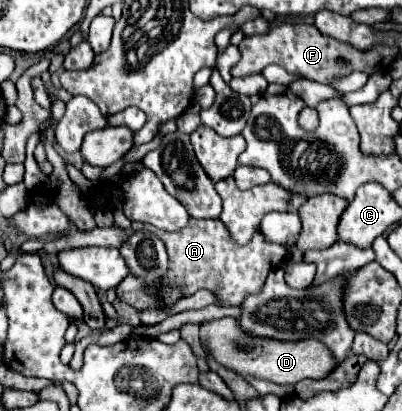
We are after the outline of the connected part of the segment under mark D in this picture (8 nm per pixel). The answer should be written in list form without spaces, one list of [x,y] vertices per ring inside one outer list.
[[[233,316],[209,320],[201,326],[201,342],[213,354],[213,358],[225,366],[227,370],[239,376],[251,376],[259,380],[269,380],[275,384],[297,384],[305,378],[323,378],[329,374],[337,362],[333,360],[331,352],[319,340],[301,340],[301,342],[283,342],[283,340],[269,340],[269,338],[251,338],[251,334],[243,334],[239,330],[239,322]]]

